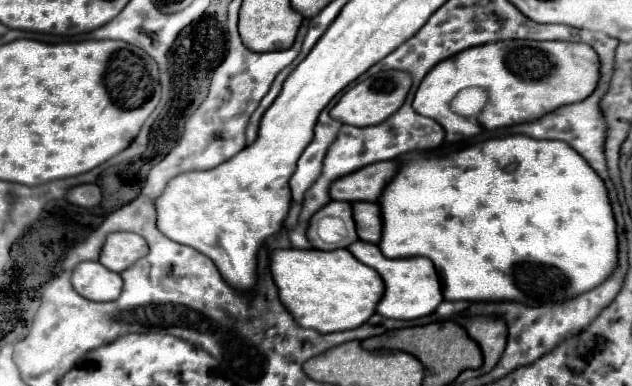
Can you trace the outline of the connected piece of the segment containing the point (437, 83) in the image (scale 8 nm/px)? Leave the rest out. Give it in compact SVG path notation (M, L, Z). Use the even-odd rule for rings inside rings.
M506 40L462 50L436 64L414 96L414 110L442 124L446 144L478 136L488 130L534 122L564 104L586 100L598 86L598 54L582 42L530 42ZM464 86L486 86L488 104L478 116L462 118L450 110L450 100Z

